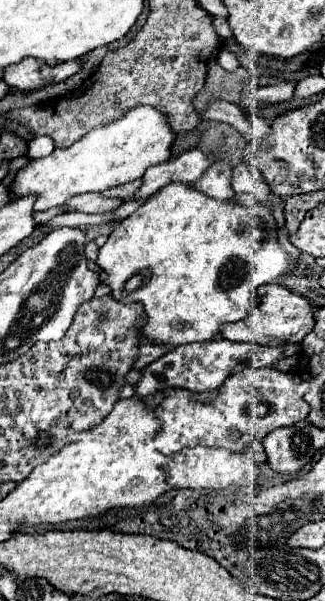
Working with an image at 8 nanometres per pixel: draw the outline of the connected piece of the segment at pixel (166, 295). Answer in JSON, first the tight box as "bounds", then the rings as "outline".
{"bounds":[96,181,294,345],"outline":[[[176,181],[176,183],[164,185],[144,205],[140,205],[130,217],[122,219],[118,223],[118,227],[110,233],[108,241],[100,247],[100,255],[98,255],[96,263],[104,271],[102,283],[108,283],[112,287],[114,299],[124,301],[124,303],[140,301],[144,305],[144,311],[146,311],[146,325],[142,329],[144,337],[150,337],[154,343],[164,343],[164,345],[184,345],[184,343],[192,343],[192,341],[210,341],[218,333],[220,323],[242,321],[250,311],[250,301],[252,301],[252,295],[256,293],[256,289],[260,285],[266,285],[266,283],[278,283],[278,279],[284,277],[290,271],[294,261],[292,261],[290,253],[286,253],[282,249],[282,245],[278,243],[278,223],[276,223],[276,219],[274,219],[274,215],[268,207],[264,207],[264,205],[262,207],[244,207],[244,205],[232,201],[232,199],[216,201],[216,199],[206,197],[202,191],[194,189],[192,185],[184,185],[184,183]]]}

